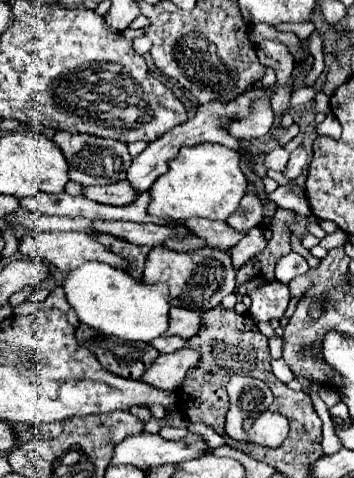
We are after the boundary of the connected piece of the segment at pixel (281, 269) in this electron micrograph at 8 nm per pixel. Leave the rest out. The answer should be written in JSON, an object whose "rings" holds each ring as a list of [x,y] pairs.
{"rings":[[[290,252],[290,254],[286,254],[286,256],[282,256],[278,260],[278,264],[276,264],[276,278],[286,282],[286,280],[292,280],[292,278],[296,278],[300,274],[306,274],[308,268],[310,266],[308,266],[304,256],[300,256],[296,252]]]}

